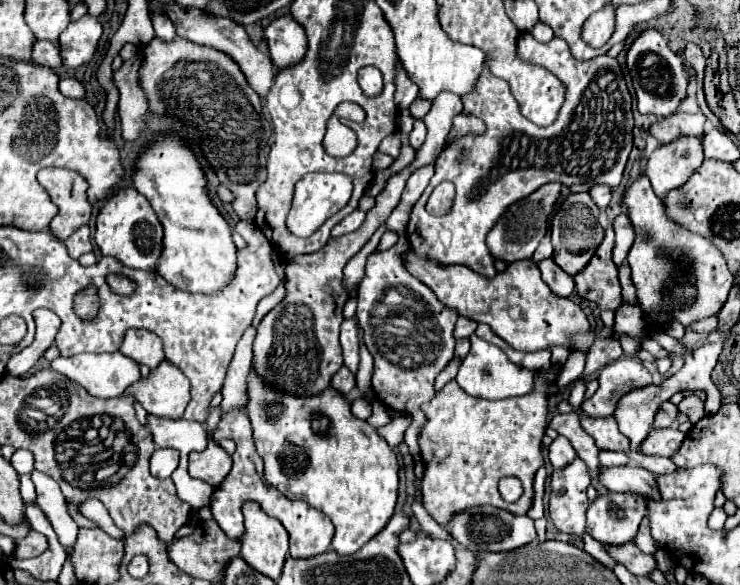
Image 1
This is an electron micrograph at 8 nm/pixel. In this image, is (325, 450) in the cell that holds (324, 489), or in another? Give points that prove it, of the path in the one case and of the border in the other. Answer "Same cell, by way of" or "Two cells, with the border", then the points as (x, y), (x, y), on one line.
Same cell, by way of (324, 469)

